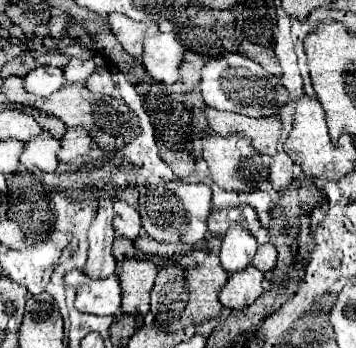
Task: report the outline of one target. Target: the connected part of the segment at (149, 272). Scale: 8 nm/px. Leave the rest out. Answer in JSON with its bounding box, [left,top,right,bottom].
[116,259,158,315]

